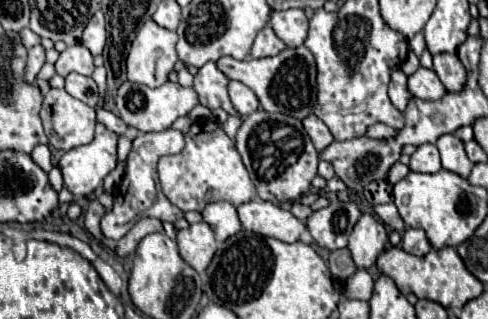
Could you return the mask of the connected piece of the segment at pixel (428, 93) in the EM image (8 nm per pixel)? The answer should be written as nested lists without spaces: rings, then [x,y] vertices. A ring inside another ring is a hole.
[[[420,66],[408,76],[408,92],[422,100],[440,100],[446,94],[446,88],[440,84],[436,72]]]

